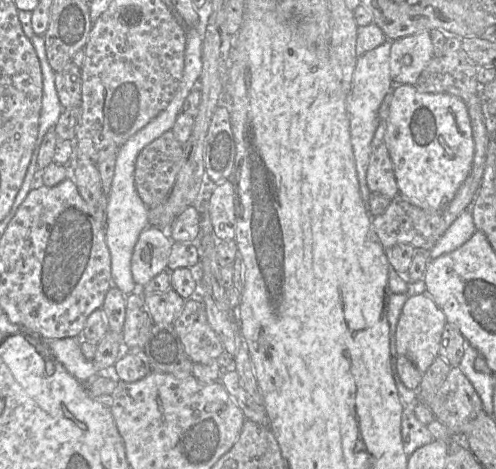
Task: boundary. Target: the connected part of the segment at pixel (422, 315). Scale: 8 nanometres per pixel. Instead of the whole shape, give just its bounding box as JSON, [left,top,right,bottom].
[395,293,447,373]

